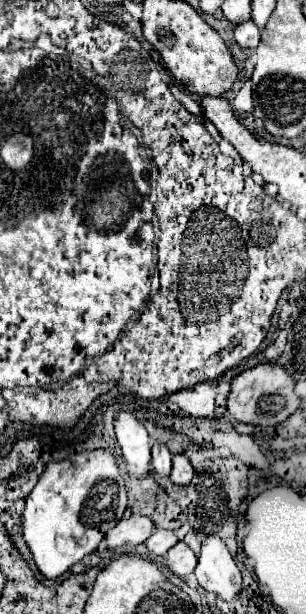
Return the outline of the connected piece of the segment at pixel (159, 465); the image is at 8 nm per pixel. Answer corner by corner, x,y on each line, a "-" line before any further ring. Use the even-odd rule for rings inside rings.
163,442
153,444
153,468
159,476
169,476
171,472
171,452

